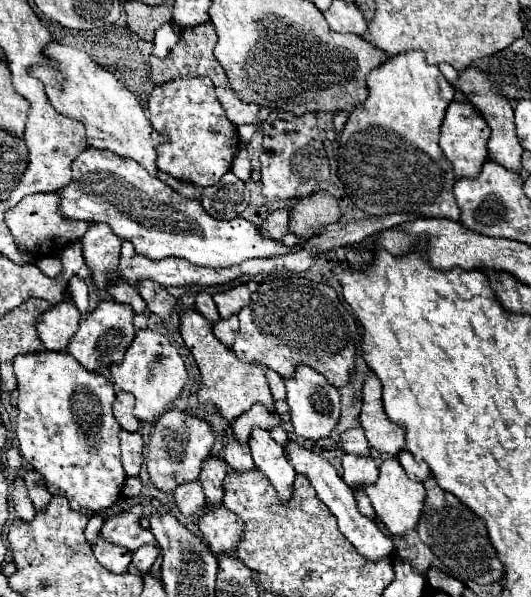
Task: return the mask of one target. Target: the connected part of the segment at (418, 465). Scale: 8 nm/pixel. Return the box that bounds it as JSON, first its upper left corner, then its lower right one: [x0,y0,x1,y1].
[398,450,430,482]

